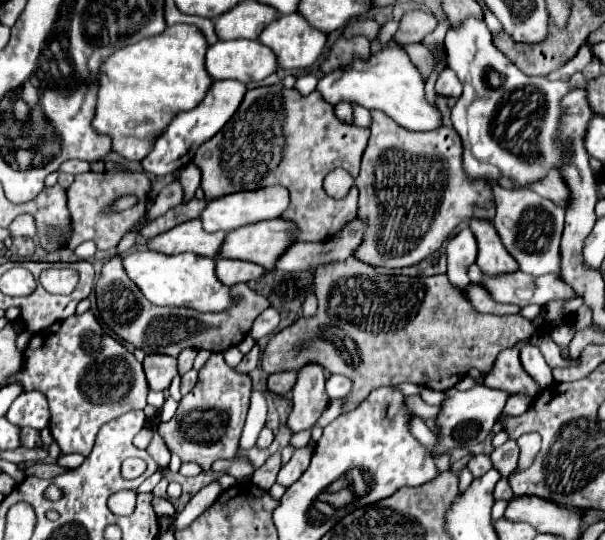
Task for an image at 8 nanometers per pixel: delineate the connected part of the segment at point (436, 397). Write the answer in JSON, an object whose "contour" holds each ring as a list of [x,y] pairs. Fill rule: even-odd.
{"contour":[[[423,389],[423,393],[421,393],[421,399],[423,399],[425,403],[429,403],[429,405],[443,403],[445,397],[447,397],[445,393],[441,393],[441,391],[433,391],[433,389]]]}

